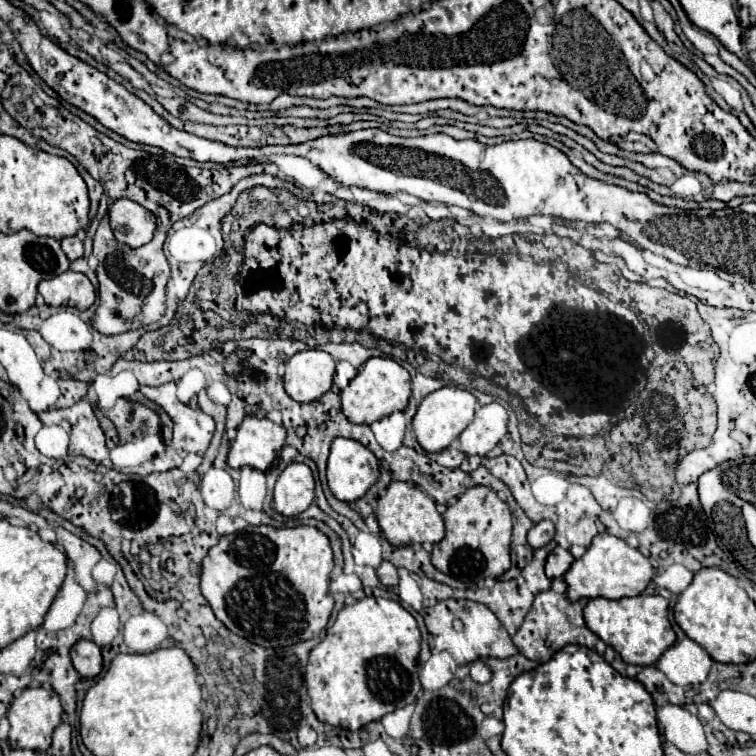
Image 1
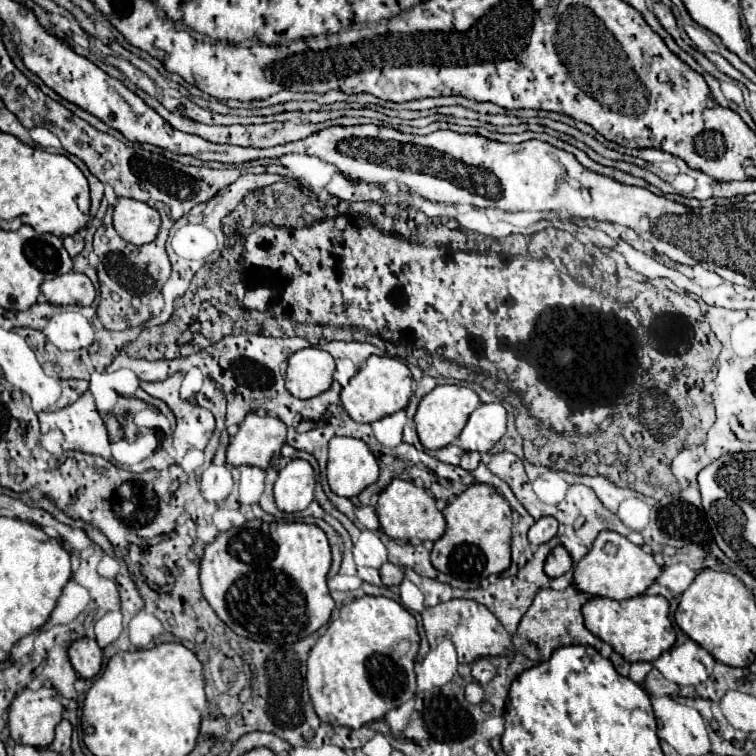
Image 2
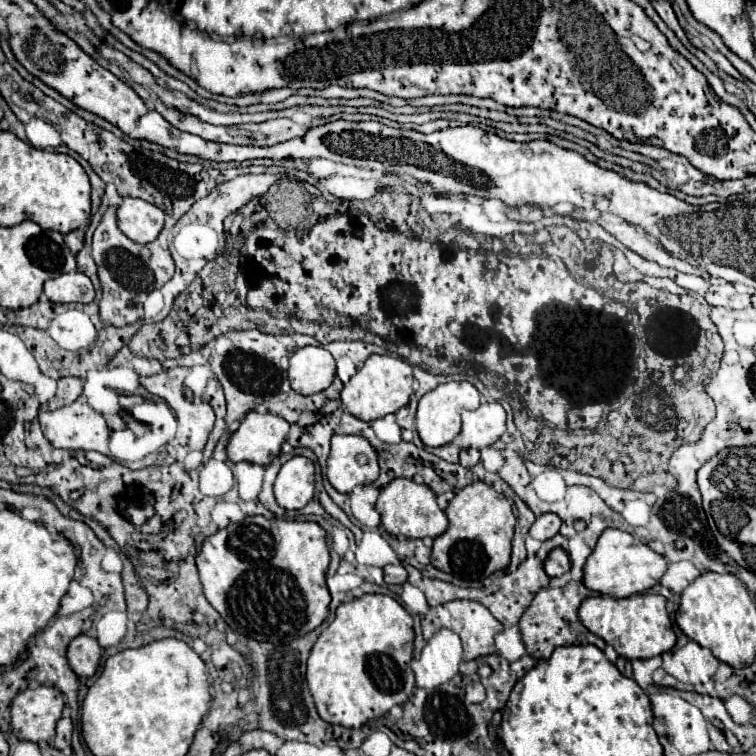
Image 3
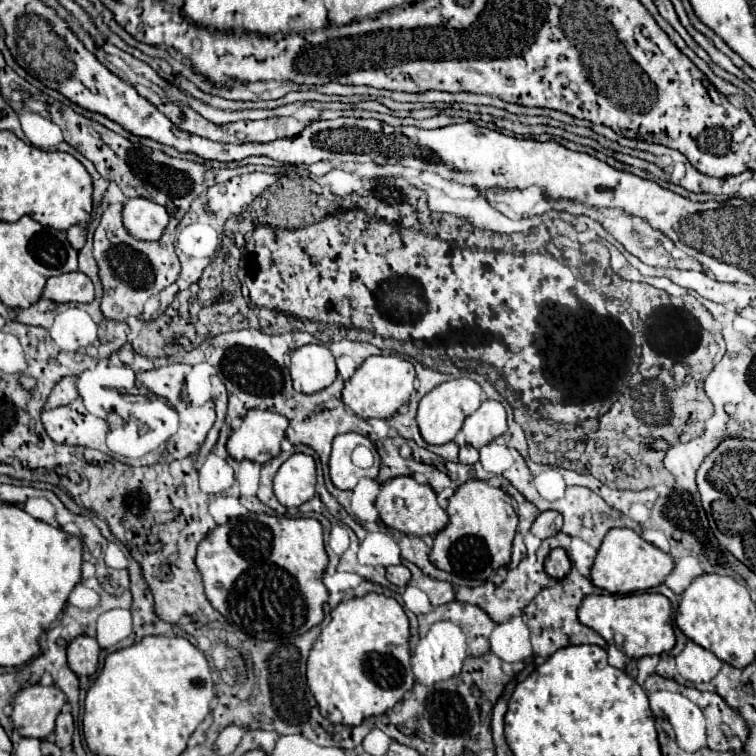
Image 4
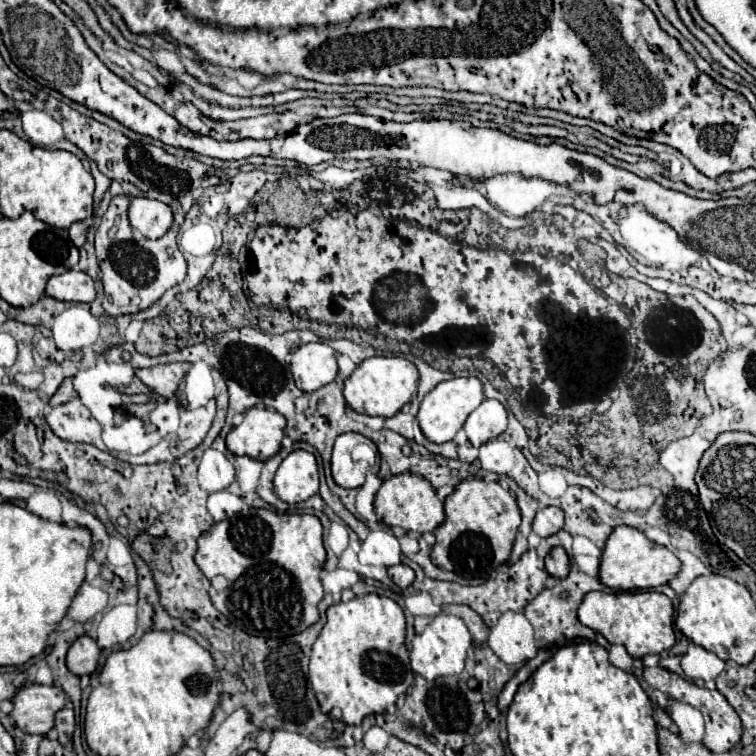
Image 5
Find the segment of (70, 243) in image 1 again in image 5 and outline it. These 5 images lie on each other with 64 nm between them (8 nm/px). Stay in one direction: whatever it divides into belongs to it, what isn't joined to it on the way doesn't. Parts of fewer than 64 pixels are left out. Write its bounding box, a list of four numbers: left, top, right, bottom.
[70,222,88,248]

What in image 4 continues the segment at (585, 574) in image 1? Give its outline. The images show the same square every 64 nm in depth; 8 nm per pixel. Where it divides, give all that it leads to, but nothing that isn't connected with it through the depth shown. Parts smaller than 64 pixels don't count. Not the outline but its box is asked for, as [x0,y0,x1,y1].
[590,528,674,594]

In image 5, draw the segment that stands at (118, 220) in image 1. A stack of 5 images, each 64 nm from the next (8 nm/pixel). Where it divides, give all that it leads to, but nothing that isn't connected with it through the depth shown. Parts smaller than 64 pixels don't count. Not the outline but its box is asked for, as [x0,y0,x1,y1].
[128,198,174,240]

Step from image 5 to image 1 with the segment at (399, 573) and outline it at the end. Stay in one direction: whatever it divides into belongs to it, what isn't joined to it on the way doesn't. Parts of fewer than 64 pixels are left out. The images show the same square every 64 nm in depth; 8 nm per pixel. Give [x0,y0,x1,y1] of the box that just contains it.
[376,562,400,586]

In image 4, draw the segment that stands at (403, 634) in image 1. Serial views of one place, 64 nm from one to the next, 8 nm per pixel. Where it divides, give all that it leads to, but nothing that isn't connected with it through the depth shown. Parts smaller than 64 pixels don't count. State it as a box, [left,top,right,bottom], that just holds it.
[308,594,414,726]

